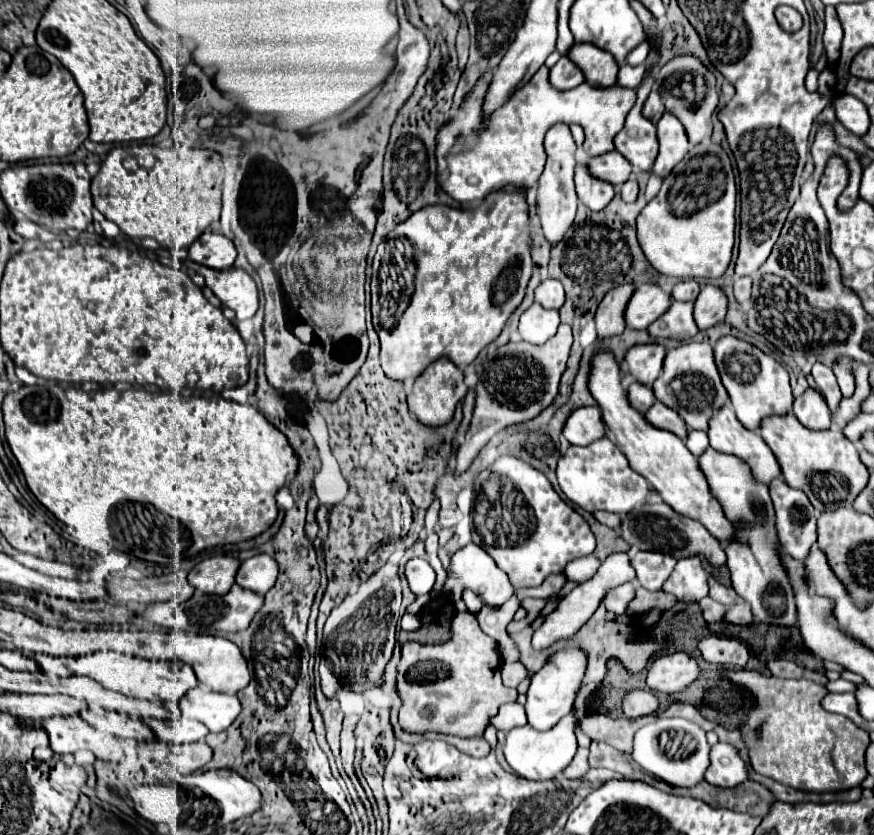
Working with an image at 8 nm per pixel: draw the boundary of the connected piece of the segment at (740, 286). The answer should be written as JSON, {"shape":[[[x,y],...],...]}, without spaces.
{"shape":[[[740,277],[734,281],[734,297],[738,303],[744,303],[750,297],[750,287],[752,287],[750,277]]]}

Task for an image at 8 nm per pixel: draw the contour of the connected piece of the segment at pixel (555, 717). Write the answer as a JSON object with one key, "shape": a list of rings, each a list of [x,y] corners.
{"shape":[[[568,649],[568,651],[558,651],[554,653],[548,663],[532,677],[530,689],[528,689],[528,701],[526,701],[526,715],[528,723],[538,729],[538,731],[548,731],[552,729],[564,715],[570,713],[572,703],[576,699],[576,691],[580,687],[580,681],[584,677],[586,669],[586,653]]]}

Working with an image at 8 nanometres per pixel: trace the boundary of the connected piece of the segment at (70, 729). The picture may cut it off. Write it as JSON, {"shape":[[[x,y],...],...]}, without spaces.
{"shape":[[[78,715],[48,717],[36,721],[36,725],[48,733],[50,747],[58,755],[88,749],[104,761],[120,761],[124,757],[122,745],[116,737],[92,729]]]}

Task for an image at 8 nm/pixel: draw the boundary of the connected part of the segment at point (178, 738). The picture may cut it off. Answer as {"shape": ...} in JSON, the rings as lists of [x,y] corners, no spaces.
{"shape":[[[142,719],[152,731],[156,731],[156,737],[160,733],[160,739],[170,741],[170,743],[192,743],[192,741],[200,741],[208,735],[208,729],[198,723],[198,721],[188,721],[188,719],[180,719],[180,721],[170,721],[164,727],[164,721],[156,721],[156,719]]]}

